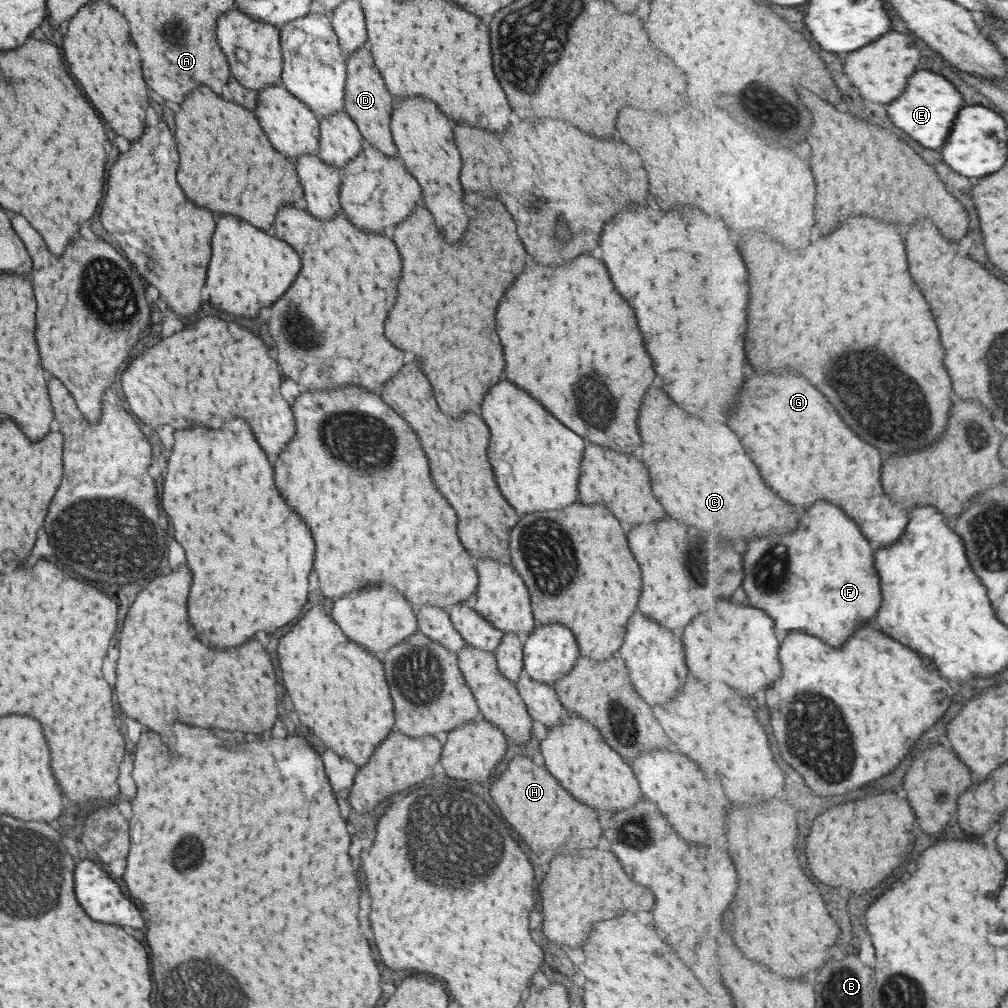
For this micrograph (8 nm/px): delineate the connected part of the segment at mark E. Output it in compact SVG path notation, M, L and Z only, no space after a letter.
M922 70L922 72L916 72L916 78L912 78L912 86L908 94L892 102L888 110L896 126L904 130L904 133L908 133L926 148L942 150L943 146L950 141L950 136L958 124L959 115L967 106L962 92L946 76Z

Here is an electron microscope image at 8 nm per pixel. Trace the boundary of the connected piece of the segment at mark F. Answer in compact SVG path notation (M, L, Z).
M818 502L810 510L810 514L804 516L804 518L806 520L802 520L798 534L792 534L792 536L768 536L764 540L754 540L750 544L750 552L748 552L748 560L746 560L746 576L748 578L744 582L744 588L750 594L754 606L760 606L762 610L768 610L768 614L772 614L772 618L776 619L778 630L788 630L789 633L792 630L807 630L808 634L819 636L826 643L836 648L842 647L858 632L858 628L867 624L867 622L877 620L876 612L879 614L882 611L884 604L884 594L882 594L883 579L877 566L877 553L874 553L874 548L872 548L870 540L864 536L862 528L842 508L838 508L838 506L830 504L830 502Z

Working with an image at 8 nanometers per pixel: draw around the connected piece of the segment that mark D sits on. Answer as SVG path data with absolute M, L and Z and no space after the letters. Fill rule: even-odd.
M365 43L347 58L347 79L345 84L344 110L349 118L356 123L363 136L363 140L369 146L374 146L380 152L388 156L396 154L396 146L390 134L390 116L392 116L392 94L386 90L382 76L378 74L370 49Z

